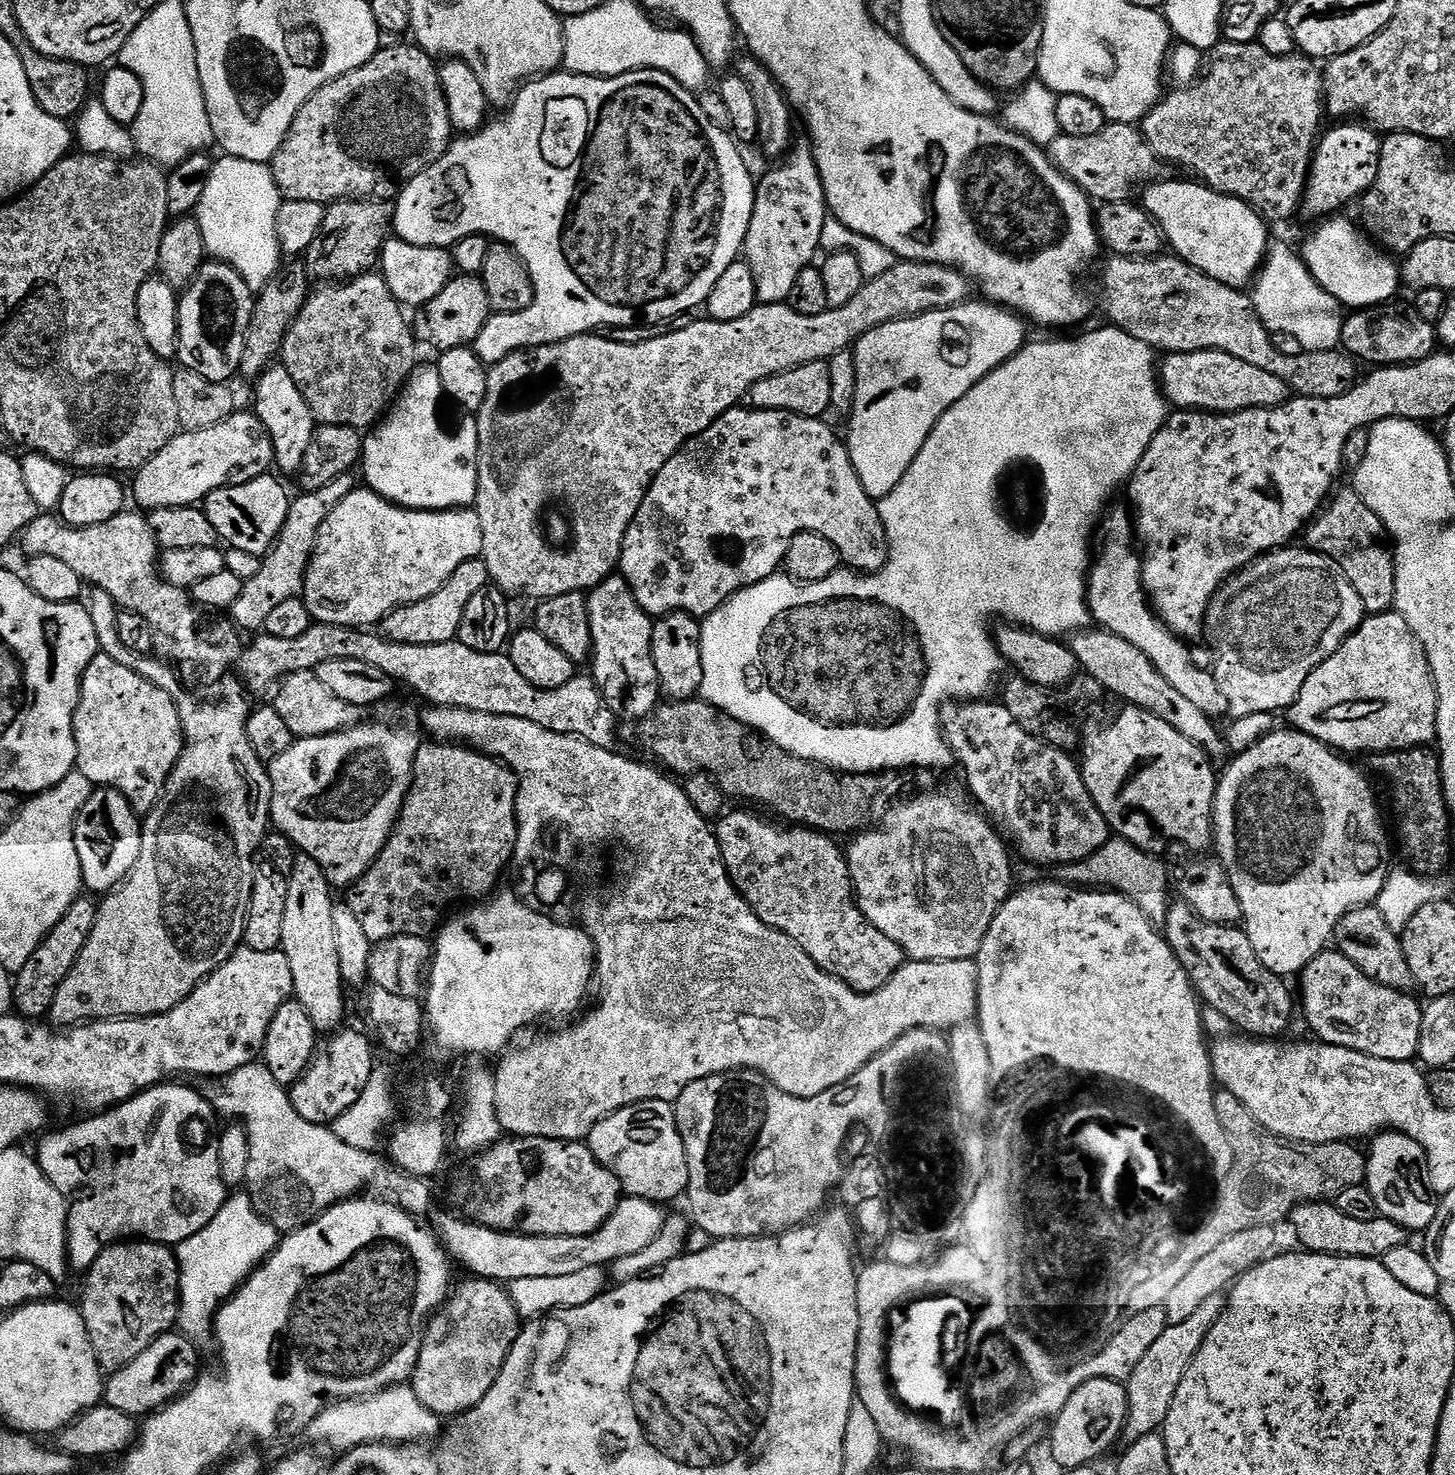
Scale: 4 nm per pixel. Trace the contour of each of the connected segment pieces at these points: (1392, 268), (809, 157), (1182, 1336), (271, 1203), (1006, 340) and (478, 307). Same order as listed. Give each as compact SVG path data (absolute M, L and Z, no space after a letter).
M1328 218L1319 225L1320 228L1302 247L1304 264L1310 270L1310 274L1341 306L1348 310L1359 310L1361 308L1374 308L1377 304L1386 304L1397 299L1396 291L1402 288L1402 272L1391 255L1381 248L1379 243L1370 242L1359 227L1356 228L1348 220L1341 218Z
M793 143L791 152L779 161L773 172L759 177L756 184L754 210L744 239L743 259L754 270L756 298L762 304L787 301L798 274L813 263L821 251L823 224L830 217L828 199L822 186L818 162L811 143Z
M1223 1295L1209 1298L1206 1302L1202 1302L1202 1306L1198 1306L1198 1311L1191 1318L1186 1318L1186 1322L1169 1324L1162 1334L1152 1337L1152 1345L1126 1379L1128 1413L1124 1415L1122 1429L1122 1440L1125 1445L1138 1442L1138 1438L1163 1429L1166 1414L1170 1414L1170 1402L1174 1402L1174 1394L1178 1390L1178 1382L1182 1382L1206 1334L1223 1314L1225 1303Z
M253 1062L242 1066L238 1070L234 1070L225 1076L213 1076L211 1078L204 1078L199 1081L198 1091L200 1095L207 1098L210 1106L216 1111L217 1117L227 1119L232 1122L239 1122L244 1125L248 1141L250 1142L250 1166L246 1166L246 1191L248 1197L252 1199L254 1210L258 1210L258 1214L265 1220L267 1224L273 1224L281 1234L296 1232L302 1226L311 1224L317 1216L321 1216L328 1208L333 1208L336 1204L340 1204L344 1200L350 1200L361 1195L360 1192L367 1184L372 1184L384 1172L384 1164L376 1157L375 1151L363 1152L362 1150L354 1150L354 1146L346 1146L346 1142L342 1142L342 1138L338 1138L332 1132L331 1127L322 1124L311 1124L306 1122L306 1118L302 1118L302 1114L298 1114L298 1110L294 1110L292 1105L292 1098L289 1089L285 1085L280 1084L274 1079L274 1074L270 1074L270 1070L262 1062Z
M965 302L957 308L927 312L908 320L895 320L870 330L854 345L857 364L857 393L846 424L850 462L862 482L862 490L879 502L902 482L906 470L918 458L938 418L946 414L976 383L1004 364L1026 344L1025 321L1015 312L991 302Z
M453 275L438 298L430 298L414 316L414 335L421 345L429 344L437 353L475 345L478 334L493 315L486 286L479 276Z

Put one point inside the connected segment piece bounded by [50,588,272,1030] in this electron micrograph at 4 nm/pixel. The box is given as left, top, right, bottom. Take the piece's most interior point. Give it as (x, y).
(181, 913)

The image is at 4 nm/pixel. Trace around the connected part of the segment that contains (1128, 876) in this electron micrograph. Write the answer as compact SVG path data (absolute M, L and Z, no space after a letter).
M1140 852L1140 860L1124 860L1121 864L1096 864L1097 862L1081 862L1066 864L1055 869L1054 876L1061 884L1070 884L1078 888L1093 890L1111 890L1121 892L1130 902L1142 910L1145 918L1153 924L1163 925L1170 897L1168 897L1168 868L1160 861L1159 855L1151 852Z

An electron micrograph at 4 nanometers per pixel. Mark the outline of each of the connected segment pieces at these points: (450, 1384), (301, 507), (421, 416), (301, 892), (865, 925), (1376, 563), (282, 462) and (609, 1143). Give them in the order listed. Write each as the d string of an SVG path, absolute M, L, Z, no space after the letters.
M468 1278L468 1281L461 1286L460 1289L453 1291L445 1300L443 1306L428 1321L427 1328L424 1329L424 1341L422 1342L422 1350L418 1354L418 1362L416 1369L413 1370L410 1377L410 1386L414 1390L414 1394L418 1394L418 1402L422 1402L422 1406L426 1406L426 1410L430 1410L434 1415L441 1418L455 1418L462 1412L468 1412L472 1408L478 1406L478 1402L482 1402L482 1398L486 1398L486 1394L490 1394L490 1386L494 1386L494 1382L498 1378L498 1374L502 1374L502 1366L506 1362L506 1358L510 1354L510 1350L514 1346L514 1342L518 1338L522 1321L518 1310L514 1306L514 1302L508 1297L507 1287L501 1286L494 1280L481 1280L479 1278Z
M349 474L342 478L334 478L334 482L322 486L316 492L304 492L292 500L286 526L280 531L272 551L261 559L258 574L244 582L244 593L238 598L238 602L232 604L230 616L237 629L263 629L266 614L271 614L282 602L295 600L303 593L304 575L308 573L308 563L312 561L316 541L320 539L320 527L326 522L334 506L338 506L338 502L342 502L346 494L358 487L357 477L356 480L354 477L355 475Z
M417 363L382 423L364 436L362 469L367 487L402 508L443 512L475 505L478 426L475 419L468 418L451 436L440 425L440 400L444 399L442 378L435 363Z
M300 854L294 862L293 873L287 878L286 914L282 918L279 951L286 954L286 962L290 962L290 974L294 974L293 997L302 1006L302 1010L310 1014L310 1022L314 1022L317 1033L328 1034L345 1023L346 993L342 969L338 967L338 949L334 938L334 897L328 885L330 876L318 862L314 862L314 858Z
M725 811L715 821L716 841L722 850L724 865L732 885L740 891L740 897L754 910L754 914L766 926L786 934L806 954L810 954L819 968L826 974L846 982L856 992L877 992L884 988L896 971L906 963L902 946L893 942L871 924L856 904L856 893L852 891L852 875L848 869L848 857L843 847L835 844L827 832L817 832L803 826L779 828L752 812Z
M1356 491L1338 492L1309 523L1306 529L1307 547L1329 556L1336 563L1350 586L1358 590L1358 598L1362 598L1362 606L1368 616L1393 611L1396 602L1396 554L1392 538L1378 514L1374 514L1374 510L1362 502Z
M273 366L260 375L255 381L256 408L254 414L266 426L272 439L272 455L275 467L284 472L299 473L305 467L306 457L314 443L318 421L313 416L306 398L302 398L302 390L294 386L294 378L283 366Z
M647 1100L631 1104L610 1114L593 1126L586 1138L594 1158L614 1178L629 1196L643 1200L676 1200L685 1195L688 1186L686 1150L678 1134L675 1107L667 1100Z

